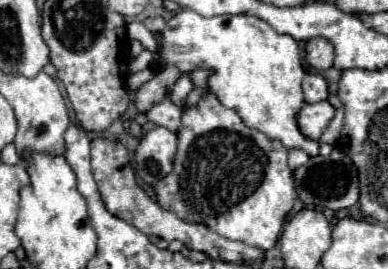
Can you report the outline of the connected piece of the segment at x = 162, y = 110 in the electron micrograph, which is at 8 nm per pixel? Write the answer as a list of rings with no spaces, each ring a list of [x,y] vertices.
[[[170,97],[158,101],[158,105],[152,105],[152,109],[146,113],[148,121],[154,125],[162,125],[170,131],[178,131],[180,127],[180,117],[182,117],[182,109],[176,107]]]

